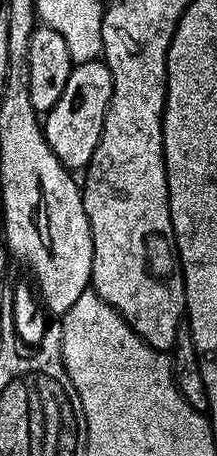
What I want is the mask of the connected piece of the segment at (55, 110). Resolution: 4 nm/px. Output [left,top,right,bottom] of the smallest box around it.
[44,59,114,170]

